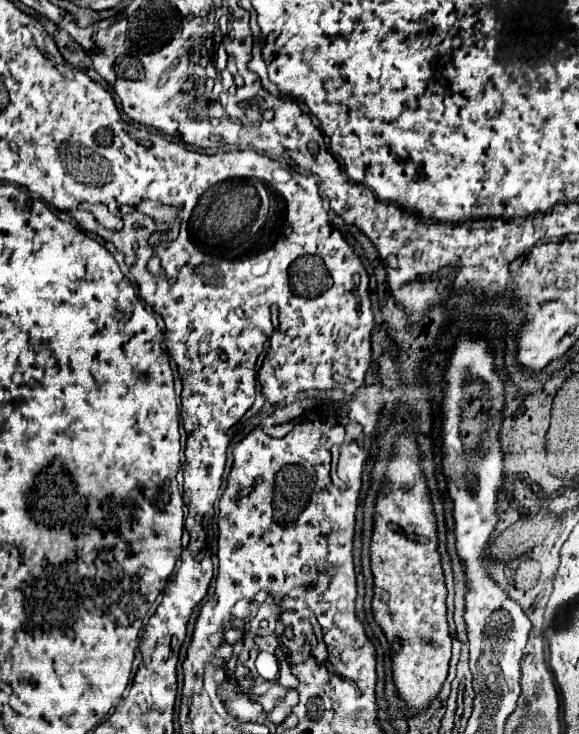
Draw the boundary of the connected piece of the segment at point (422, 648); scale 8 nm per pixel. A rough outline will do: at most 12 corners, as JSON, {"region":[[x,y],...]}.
{"region":[[420,460],[374,512],[374,618],[420,712],[448,676],[436,518]]}

